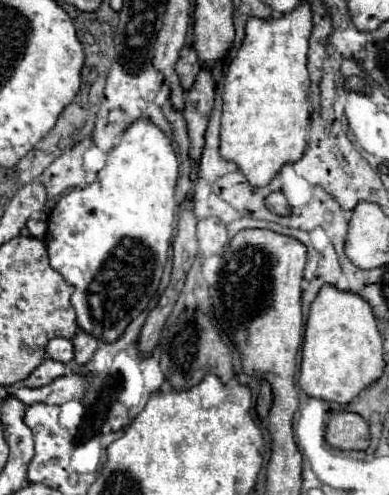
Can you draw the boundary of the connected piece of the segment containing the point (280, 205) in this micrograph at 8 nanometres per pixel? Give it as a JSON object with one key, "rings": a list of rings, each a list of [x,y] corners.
{"rings":[[[280,191],[270,193],[270,195],[264,199],[264,203],[266,203],[266,207],[268,207],[272,213],[276,213],[276,215],[288,215],[286,197],[284,197]]]}

